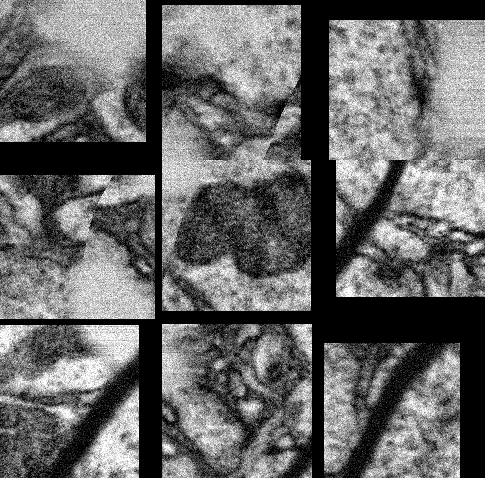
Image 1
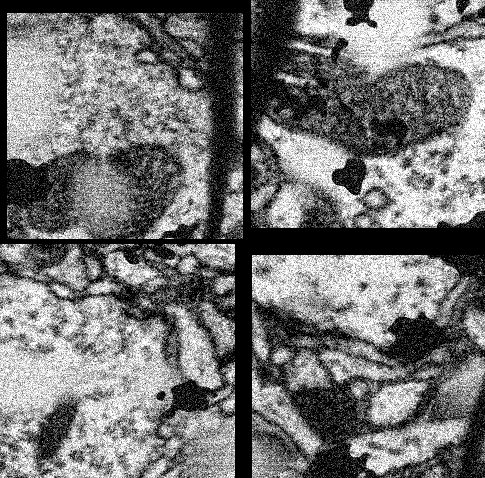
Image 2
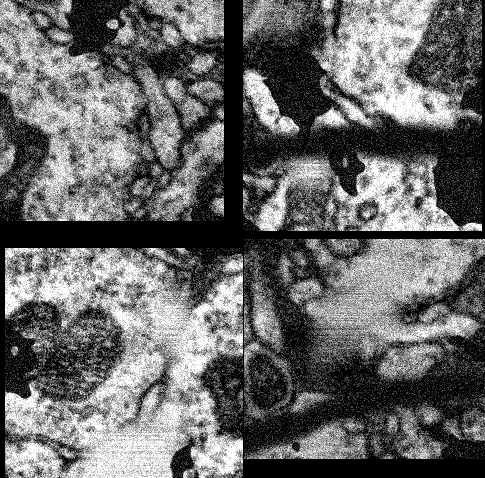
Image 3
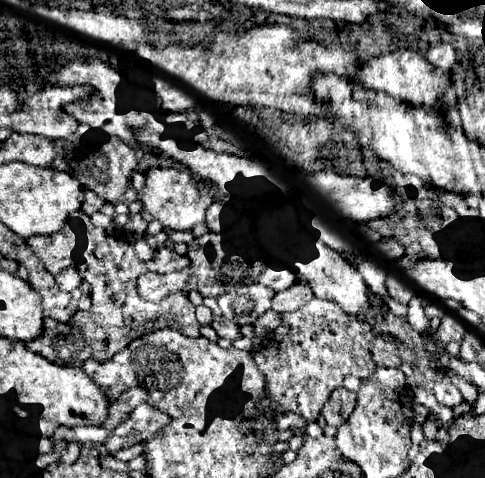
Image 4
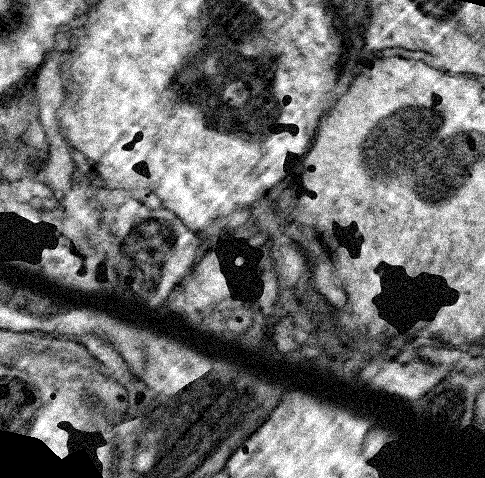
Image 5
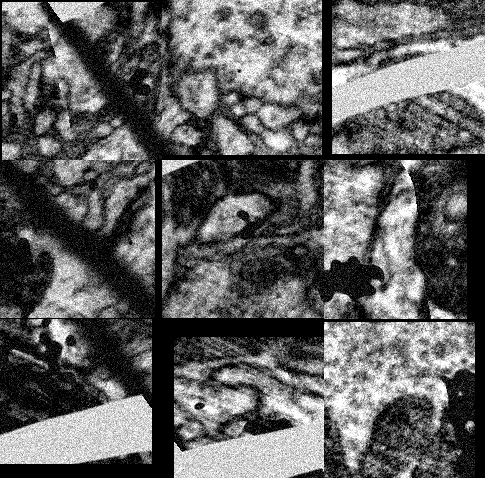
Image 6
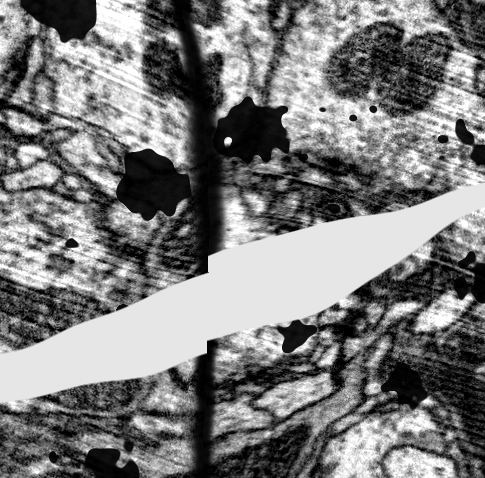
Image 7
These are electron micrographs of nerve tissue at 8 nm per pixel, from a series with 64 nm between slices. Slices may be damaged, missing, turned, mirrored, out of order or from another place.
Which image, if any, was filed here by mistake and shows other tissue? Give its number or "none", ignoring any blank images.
4

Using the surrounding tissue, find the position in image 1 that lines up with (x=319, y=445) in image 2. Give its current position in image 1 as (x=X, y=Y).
(x=37, y=208)

